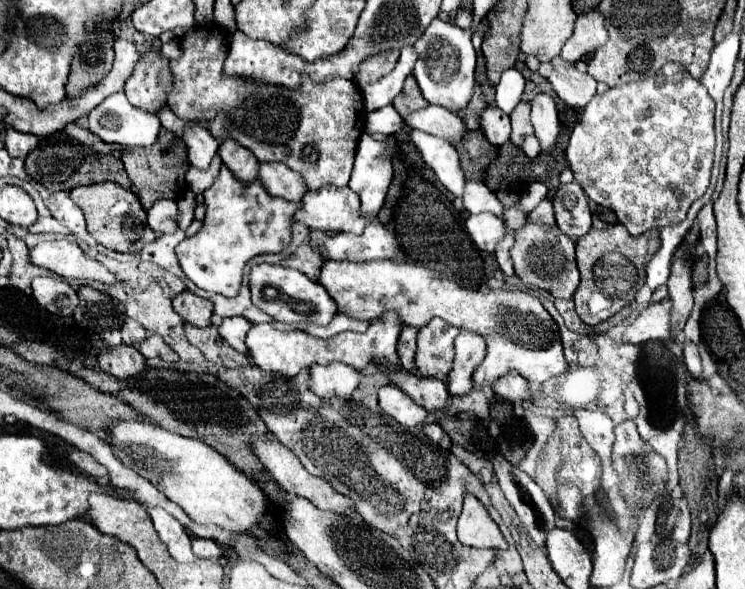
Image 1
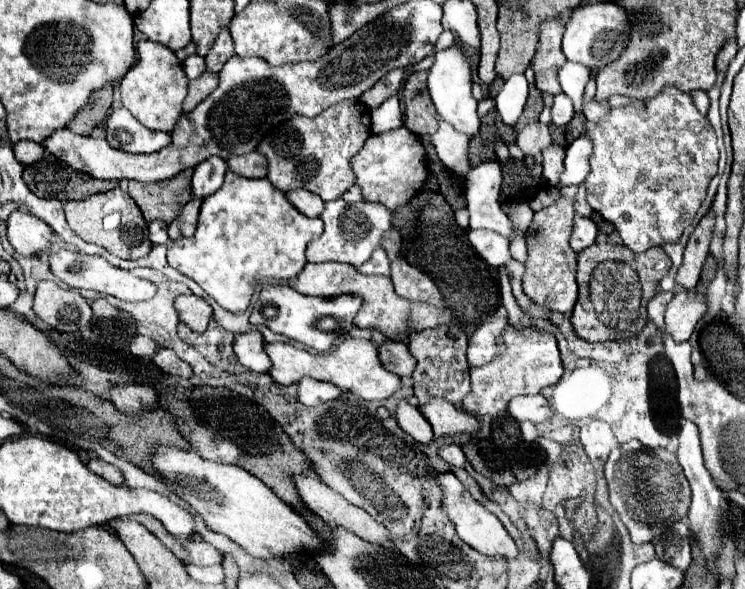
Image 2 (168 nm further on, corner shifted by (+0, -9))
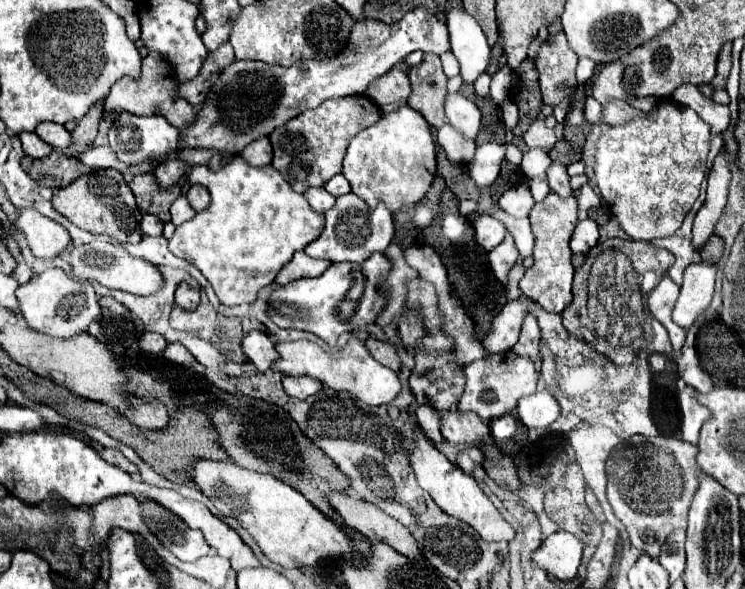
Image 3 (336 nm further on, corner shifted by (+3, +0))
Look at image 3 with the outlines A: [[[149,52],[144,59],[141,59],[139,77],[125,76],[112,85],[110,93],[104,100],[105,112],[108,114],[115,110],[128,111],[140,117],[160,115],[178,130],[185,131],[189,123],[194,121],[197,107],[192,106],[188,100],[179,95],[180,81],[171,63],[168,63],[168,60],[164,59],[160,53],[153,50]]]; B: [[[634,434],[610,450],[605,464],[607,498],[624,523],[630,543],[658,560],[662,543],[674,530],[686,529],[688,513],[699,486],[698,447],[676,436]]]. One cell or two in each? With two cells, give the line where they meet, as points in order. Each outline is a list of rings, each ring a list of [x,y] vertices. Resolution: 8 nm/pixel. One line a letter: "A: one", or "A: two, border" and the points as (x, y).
A: one
B: one

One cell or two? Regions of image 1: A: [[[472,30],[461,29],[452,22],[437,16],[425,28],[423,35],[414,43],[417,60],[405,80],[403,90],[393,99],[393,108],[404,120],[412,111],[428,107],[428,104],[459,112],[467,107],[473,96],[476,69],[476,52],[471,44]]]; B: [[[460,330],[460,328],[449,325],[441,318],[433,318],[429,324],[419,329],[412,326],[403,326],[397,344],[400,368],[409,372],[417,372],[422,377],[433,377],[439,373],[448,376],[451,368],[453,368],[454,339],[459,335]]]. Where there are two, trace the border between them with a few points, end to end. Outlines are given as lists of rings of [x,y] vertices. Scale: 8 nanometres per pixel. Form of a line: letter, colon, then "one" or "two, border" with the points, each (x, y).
A: two, border (412, 73), (418, 89), (427, 104)
B: two, border (419, 329), (416, 335), (416, 351), (414, 354), (416, 371)

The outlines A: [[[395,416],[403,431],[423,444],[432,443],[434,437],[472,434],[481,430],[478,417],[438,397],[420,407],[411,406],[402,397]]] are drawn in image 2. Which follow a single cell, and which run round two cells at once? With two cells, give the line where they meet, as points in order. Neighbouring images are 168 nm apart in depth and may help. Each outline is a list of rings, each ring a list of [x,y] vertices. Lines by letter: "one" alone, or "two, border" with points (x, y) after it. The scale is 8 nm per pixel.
A: two, border (419, 407), (418, 409), (430, 424), (434, 436)

